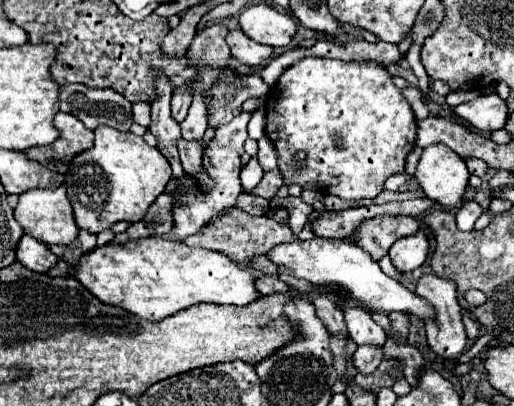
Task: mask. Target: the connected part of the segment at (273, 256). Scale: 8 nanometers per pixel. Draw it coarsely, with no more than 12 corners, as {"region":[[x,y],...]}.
{"region":[[337,239],[275,245],[279,273],[333,285],[371,313],[433,317],[361,247]]}

